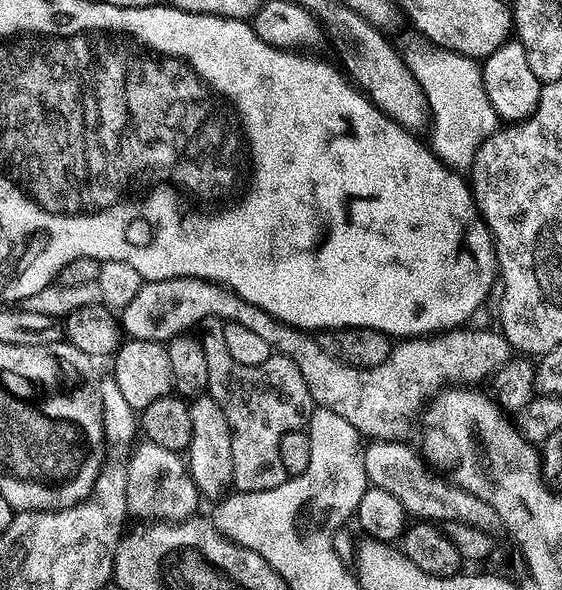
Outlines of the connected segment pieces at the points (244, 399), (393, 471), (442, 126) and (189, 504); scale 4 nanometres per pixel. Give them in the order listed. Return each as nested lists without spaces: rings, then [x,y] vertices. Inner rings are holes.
[[[211,316],[198,326],[202,354],[206,354],[207,395],[222,406],[230,426],[230,450],[234,458],[232,482],[237,493],[274,490],[289,478],[278,455],[278,445],[291,432],[307,429],[314,401],[302,378],[302,370],[290,358],[273,354],[262,366],[242,366],[234,362],[224,341],[225,321]]]
[[[378,440],[369,443],[363,449],[369,485],[373,488],[390,490],[390,494],[394,494],[394,498],[402,502],[404,509],[421,521],[461,520],[483,532],[495,533],[495,528],[498,528],[496,511],[486,502],[482,502],[482,498],[474,498],[474,494],[457,488],[447,479],[441,478],[429,467],[423,455],[413,445],[412,448],[408,442],[395,440]]]
[[[423,46],[412,48],[406,52],[408,69],[418,78],[418,86],[426,94],[426,102],[430,113],[430,147],[436,153],[441,164],[464,174],[475,165],[476,155],[481,146],[498,131],[498,117],[494,106],[490,106],[490,98],[484,89],[484,79],[480,73],[481,65],[471,56],[461,56],[458,52],[450,52],[446,48]]]
[[[140,442],[135,445],[132,454],[126,460],[126,506],[129,517],[137,516],[144,520],[140,522],[179,522],[193,519],[197,515],[196,507],[202,503],[202,497],[181,453],[166,450],[166,446]]]

